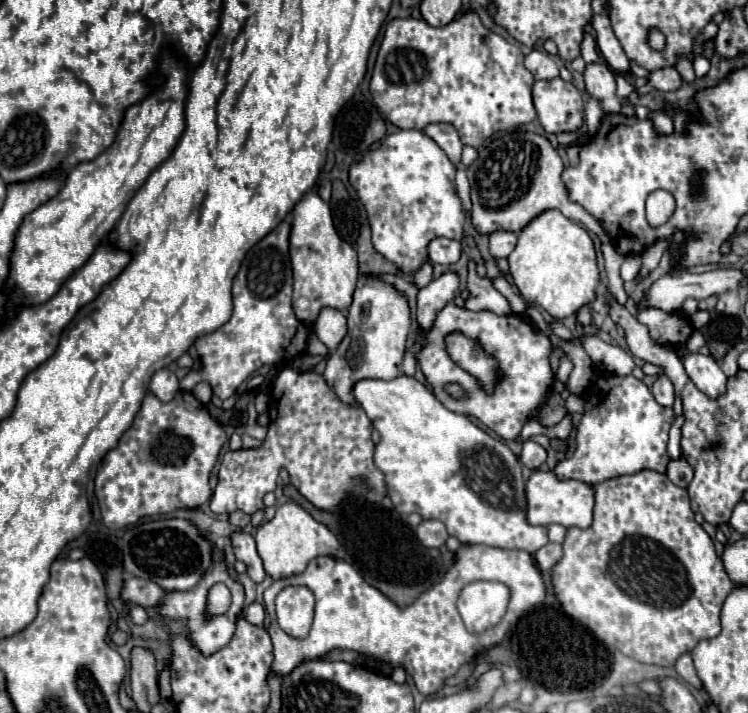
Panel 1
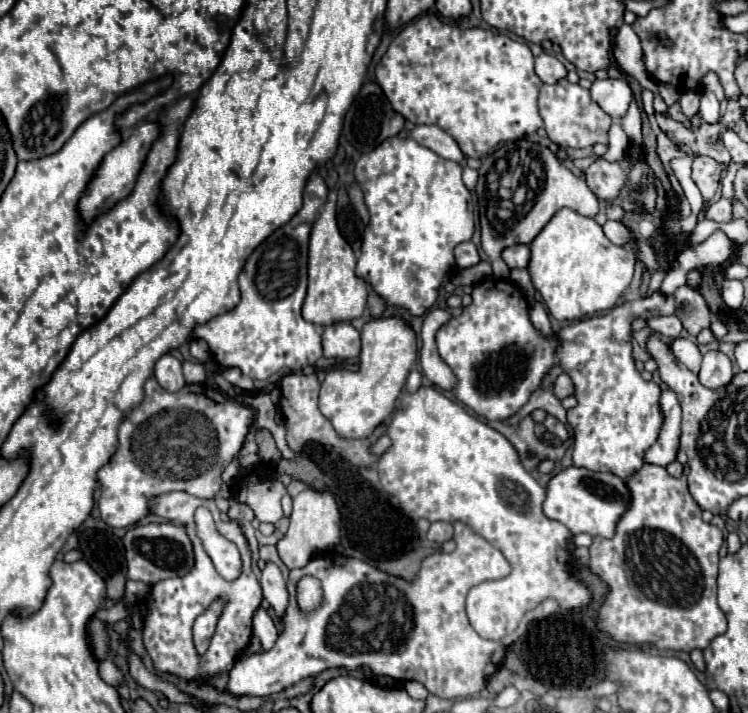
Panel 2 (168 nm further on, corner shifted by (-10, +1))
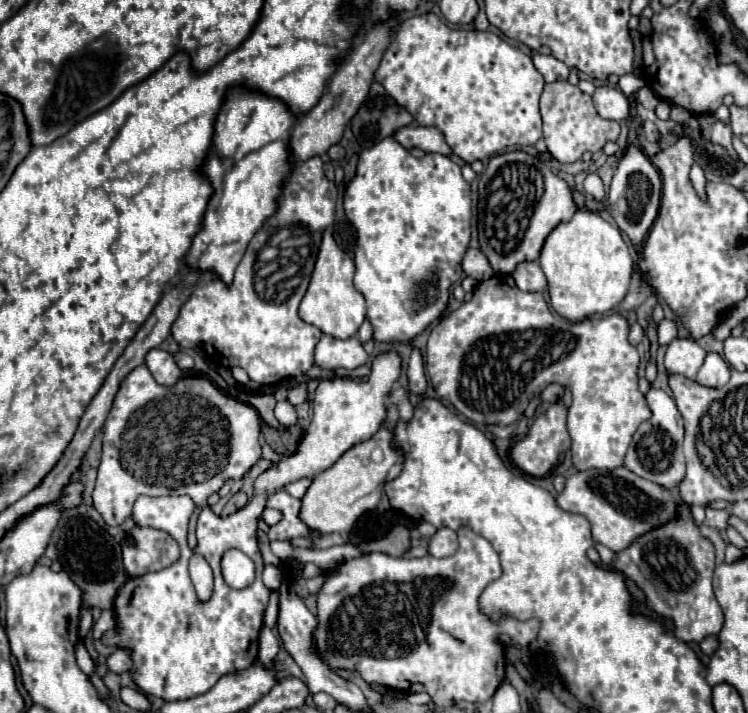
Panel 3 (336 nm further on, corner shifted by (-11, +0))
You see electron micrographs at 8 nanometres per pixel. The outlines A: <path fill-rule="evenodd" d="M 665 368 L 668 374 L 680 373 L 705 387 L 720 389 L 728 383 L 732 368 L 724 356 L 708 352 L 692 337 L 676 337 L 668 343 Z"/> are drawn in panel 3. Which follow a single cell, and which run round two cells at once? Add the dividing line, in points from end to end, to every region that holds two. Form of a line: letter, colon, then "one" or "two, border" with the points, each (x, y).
A: two, border (707, 351), (700, 365), (694, 379)

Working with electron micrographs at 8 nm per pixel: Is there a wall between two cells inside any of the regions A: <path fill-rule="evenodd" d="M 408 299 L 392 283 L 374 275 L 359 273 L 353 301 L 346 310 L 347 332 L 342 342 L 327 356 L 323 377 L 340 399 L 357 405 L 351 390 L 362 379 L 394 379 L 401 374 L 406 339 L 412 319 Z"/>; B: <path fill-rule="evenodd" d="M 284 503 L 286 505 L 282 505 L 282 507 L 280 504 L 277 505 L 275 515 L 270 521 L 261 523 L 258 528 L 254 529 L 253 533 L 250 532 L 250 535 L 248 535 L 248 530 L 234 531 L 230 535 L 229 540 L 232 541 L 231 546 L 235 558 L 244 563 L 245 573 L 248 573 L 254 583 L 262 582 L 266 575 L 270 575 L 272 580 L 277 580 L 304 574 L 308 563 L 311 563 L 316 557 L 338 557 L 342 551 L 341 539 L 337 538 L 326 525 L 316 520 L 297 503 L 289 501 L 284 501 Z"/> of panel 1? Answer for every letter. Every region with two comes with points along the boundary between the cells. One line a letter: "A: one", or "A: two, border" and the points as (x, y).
A: one
B: two, border (253, 532), (255, 549), (267, 574)

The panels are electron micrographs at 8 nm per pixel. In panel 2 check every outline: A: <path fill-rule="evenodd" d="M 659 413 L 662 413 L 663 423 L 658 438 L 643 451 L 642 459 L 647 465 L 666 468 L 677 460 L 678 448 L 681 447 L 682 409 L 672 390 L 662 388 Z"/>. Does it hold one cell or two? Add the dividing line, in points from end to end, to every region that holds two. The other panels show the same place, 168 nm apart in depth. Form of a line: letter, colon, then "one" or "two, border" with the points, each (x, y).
A: one

